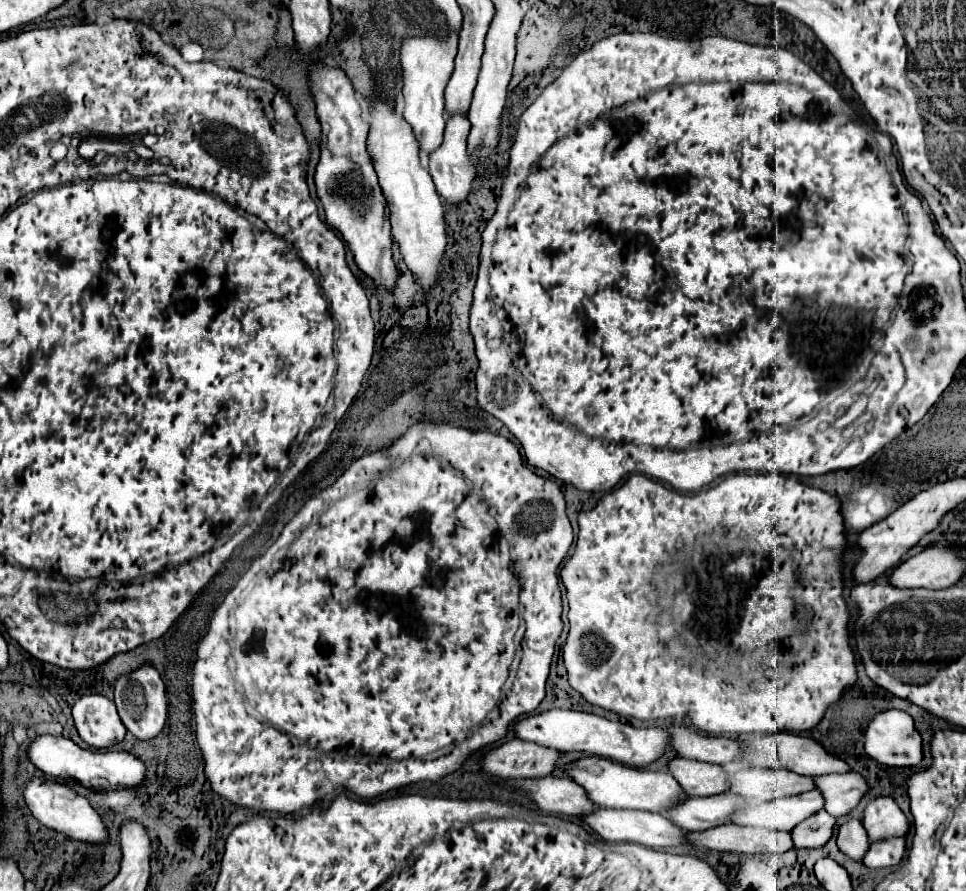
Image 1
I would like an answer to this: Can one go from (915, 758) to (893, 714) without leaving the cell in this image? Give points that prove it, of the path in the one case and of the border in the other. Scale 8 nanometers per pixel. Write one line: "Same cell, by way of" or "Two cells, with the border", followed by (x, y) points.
Same cell, by way of (906, 744)

